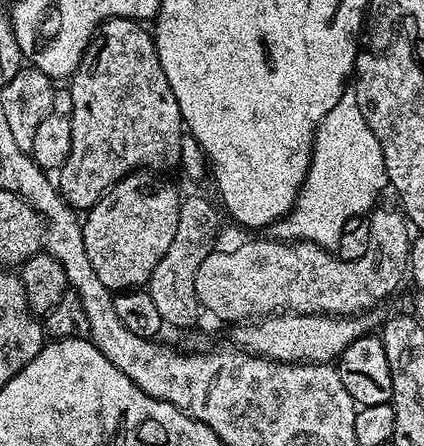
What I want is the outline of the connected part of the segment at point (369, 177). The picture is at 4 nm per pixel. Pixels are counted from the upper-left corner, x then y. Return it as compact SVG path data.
M345 90L338 105L322 117L312 136L312 160L296 204L284 218L272 224L271 234L285 241L335 249L346 221L350 217L367 216L377 206L376 198L388 182L378 137L374 137L370 125L366 125L366 117L362 117L362 109L358 109L355 90Z

